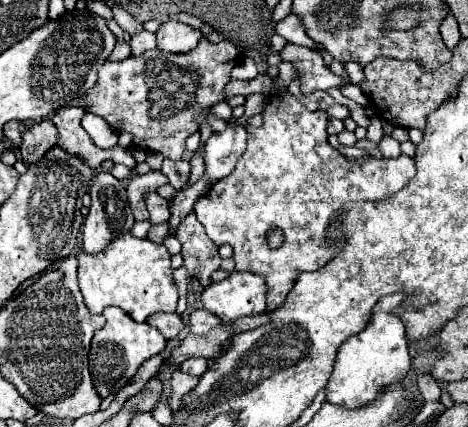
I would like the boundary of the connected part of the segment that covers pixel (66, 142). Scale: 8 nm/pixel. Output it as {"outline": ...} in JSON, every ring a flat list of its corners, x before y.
{"outline":[[69,106,69,108,61,108,57,112,51,112,47,116,59,132,57,146,65,148,65,152,69,152,71,156,81,158,91,168,97,168,101,164,101,160,113,160,115,164,125,164,129,168,135,168,137,162,135,162,129,148,113,146,109,150,101,150,101,148,95,146,91,136,81,126,81,118,85,114,87,112,83,108]]}

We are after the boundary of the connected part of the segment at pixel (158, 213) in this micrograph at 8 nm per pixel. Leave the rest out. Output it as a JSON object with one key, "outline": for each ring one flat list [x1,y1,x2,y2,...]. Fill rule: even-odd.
{"outline":[[149,194,147,196,147,208,149,208,149,214,151,214,151,224,163,224,163,222,167,222,169,220,169,216,171,216,171,212,169,212,169,202,165,200,165,198,161,198,159,194]]}

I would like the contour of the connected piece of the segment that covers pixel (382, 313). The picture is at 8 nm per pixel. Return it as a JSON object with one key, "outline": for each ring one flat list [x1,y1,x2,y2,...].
{"outline":[[387,294,375,306,375,314,371,324,359,332,355,338,347,338,335,358,331,378,327,382,325,394,327,402,343,406,343,408,361,408,379,398,379,394,391,386,401,382,403,376,411,368,409,358,409,342,405,338,405,326,399,318,393,316,393,308,397,308,405,296,401,294]]}

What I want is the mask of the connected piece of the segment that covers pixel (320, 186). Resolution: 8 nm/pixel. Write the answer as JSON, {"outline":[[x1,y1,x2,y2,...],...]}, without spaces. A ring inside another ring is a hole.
{"outline":[[289,92,277,94,263,110,263,126,247,126,247,148,237,160,235,170,219,180,201,200,195,204,197,220,203,224,207,236,217,244,231,244,235,270,253,272,265,278,267,282,267,308,275,310,285,300,287,292,293,288,295,278,301,272,311,272,327,264,333,258,335,248,325,240,333,212,345,202,359,200,379,200,387,198,393,192,401,190,409,178,415,176,413,158,401,154,397,158,362,158,353,163,327,144,327,112,307,110,295,96],[279,228,283,232,283,244,271,248,267,244,267,234]]}

